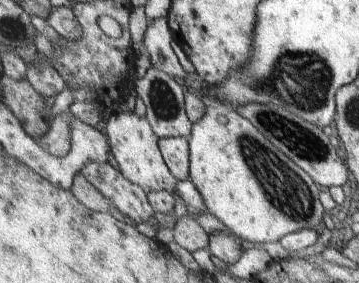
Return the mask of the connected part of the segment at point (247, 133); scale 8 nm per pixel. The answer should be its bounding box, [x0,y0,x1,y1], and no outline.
[143,18,324,246]

